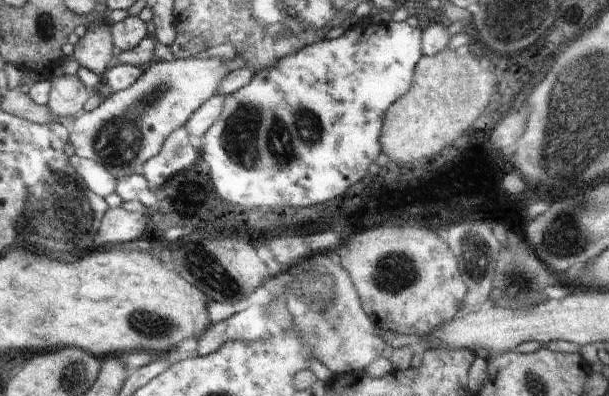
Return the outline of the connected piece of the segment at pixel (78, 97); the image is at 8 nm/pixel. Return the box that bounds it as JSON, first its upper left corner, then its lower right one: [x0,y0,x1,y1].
[49,75,91,117]

